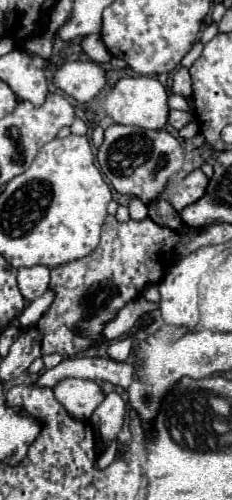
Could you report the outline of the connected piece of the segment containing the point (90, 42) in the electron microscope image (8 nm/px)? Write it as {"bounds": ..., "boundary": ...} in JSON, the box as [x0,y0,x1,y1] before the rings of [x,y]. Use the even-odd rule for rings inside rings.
{"bounds":[82,35,112,63],"boundary":[[[88,35],[82,41],[82,51],[96,63],[110,63],[110,59],[112,59],[106,45],[100,39],[100,35]]]}

